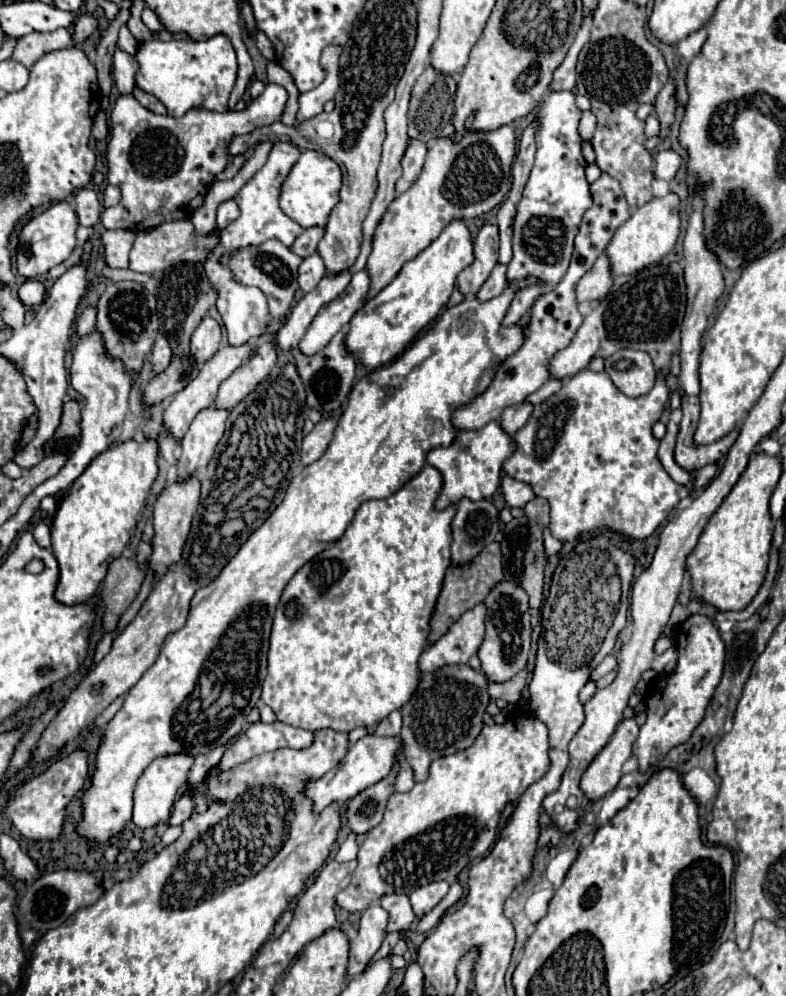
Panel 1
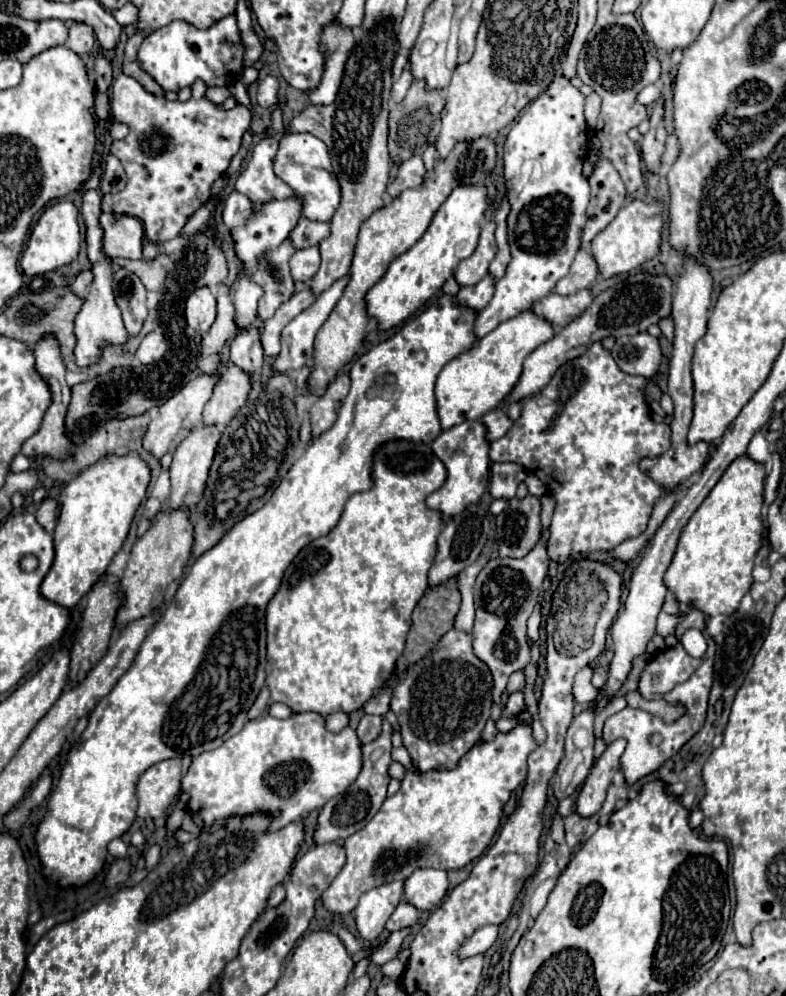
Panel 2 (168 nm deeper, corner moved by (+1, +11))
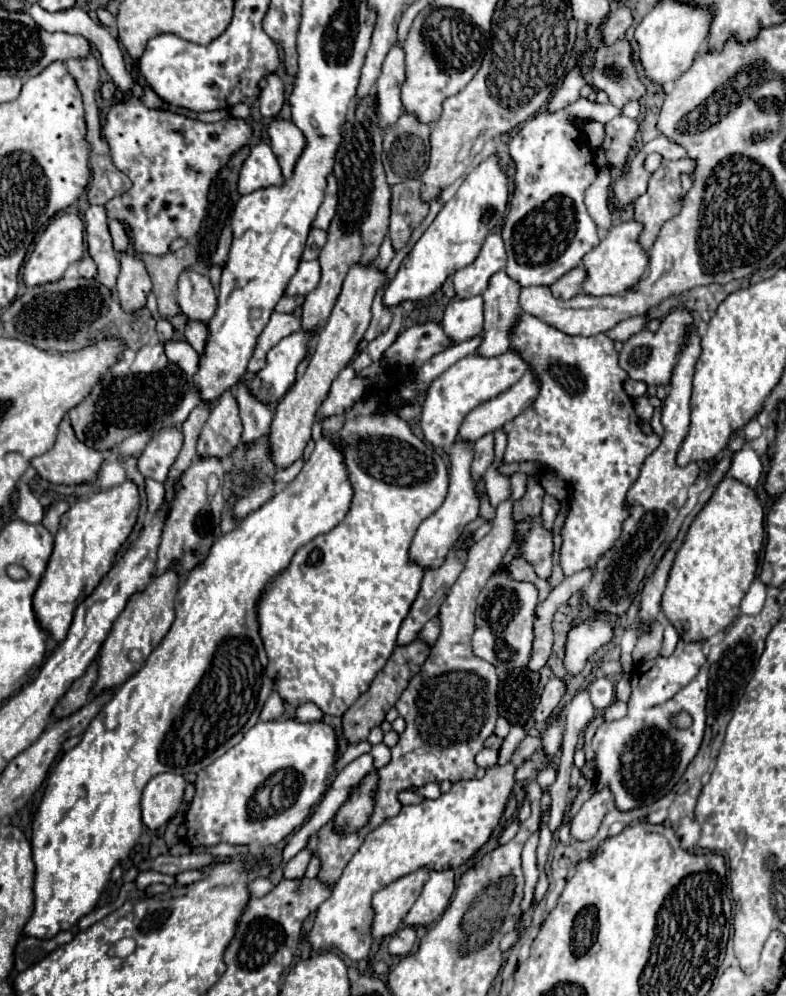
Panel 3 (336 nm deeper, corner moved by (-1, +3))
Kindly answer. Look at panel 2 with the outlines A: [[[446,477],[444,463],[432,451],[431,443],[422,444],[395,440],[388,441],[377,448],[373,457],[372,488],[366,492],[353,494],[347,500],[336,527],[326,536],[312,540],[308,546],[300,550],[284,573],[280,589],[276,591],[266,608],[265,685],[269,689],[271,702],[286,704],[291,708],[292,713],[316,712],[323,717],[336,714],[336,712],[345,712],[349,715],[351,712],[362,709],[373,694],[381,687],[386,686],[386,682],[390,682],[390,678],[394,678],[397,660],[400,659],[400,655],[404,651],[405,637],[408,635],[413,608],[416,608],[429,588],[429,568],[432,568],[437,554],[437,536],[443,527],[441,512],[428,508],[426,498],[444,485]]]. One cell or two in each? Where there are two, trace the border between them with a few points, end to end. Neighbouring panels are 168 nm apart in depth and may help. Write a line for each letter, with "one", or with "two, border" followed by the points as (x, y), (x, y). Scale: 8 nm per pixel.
A: one

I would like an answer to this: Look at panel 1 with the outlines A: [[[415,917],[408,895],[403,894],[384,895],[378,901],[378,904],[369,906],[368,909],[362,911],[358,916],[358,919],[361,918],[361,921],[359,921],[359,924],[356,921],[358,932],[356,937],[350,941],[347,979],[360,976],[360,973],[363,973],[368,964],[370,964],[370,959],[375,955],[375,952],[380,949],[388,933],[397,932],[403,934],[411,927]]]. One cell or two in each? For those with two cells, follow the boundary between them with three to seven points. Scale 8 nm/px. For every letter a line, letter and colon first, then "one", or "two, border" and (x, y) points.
A: two, border (377, 904), (388, 913), (385, 927), (387, 933)

